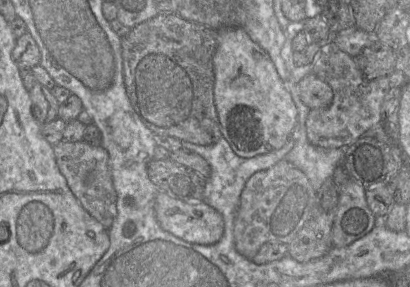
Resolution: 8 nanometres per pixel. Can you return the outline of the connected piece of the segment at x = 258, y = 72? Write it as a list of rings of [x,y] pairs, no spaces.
[[[244,28],[214,30],[218,30],[218,46],[214,54],[214,104],[223,138],[242,158],[252,158],[280,149],[291,138],[297,126],[298,111],[273,61],[269,54],[249,37]]]

